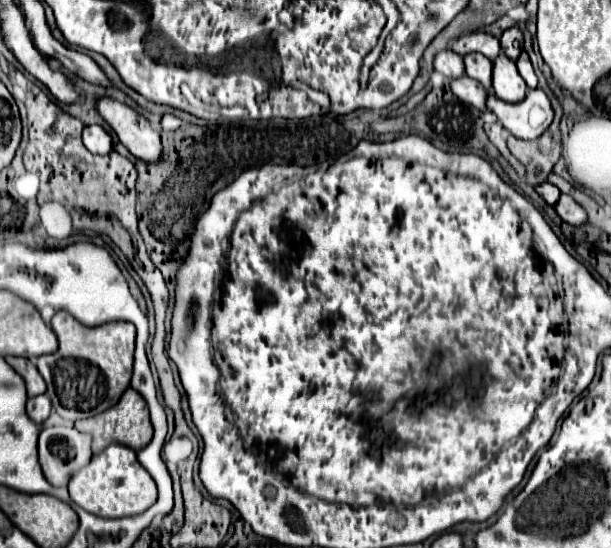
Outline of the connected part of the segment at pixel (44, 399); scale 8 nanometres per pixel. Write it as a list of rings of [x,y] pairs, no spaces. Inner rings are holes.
[[[46,394],[28,398],[26,402],[26,412],[36,424],[44,424],[44,420],[50,416],[50,398]]]

